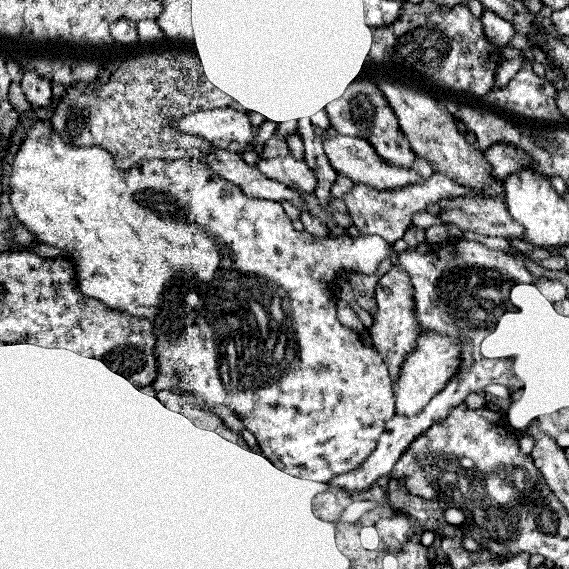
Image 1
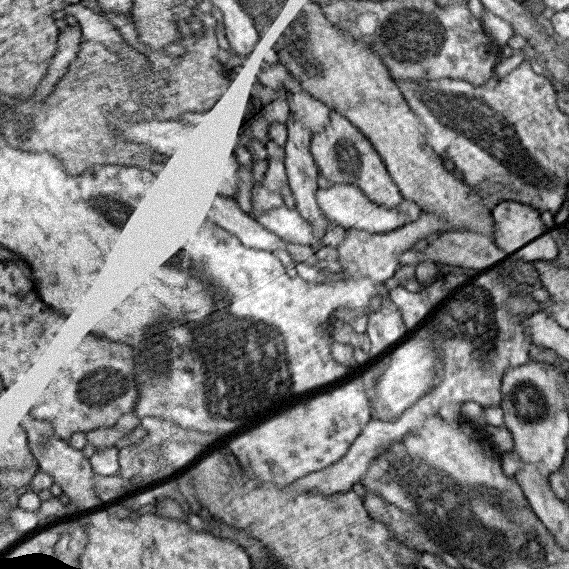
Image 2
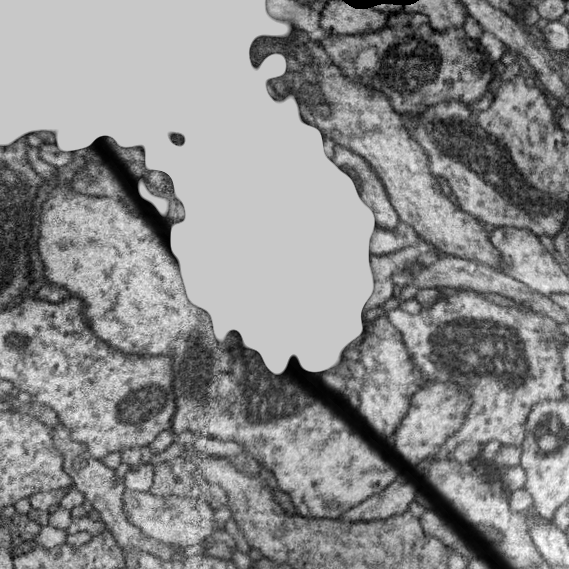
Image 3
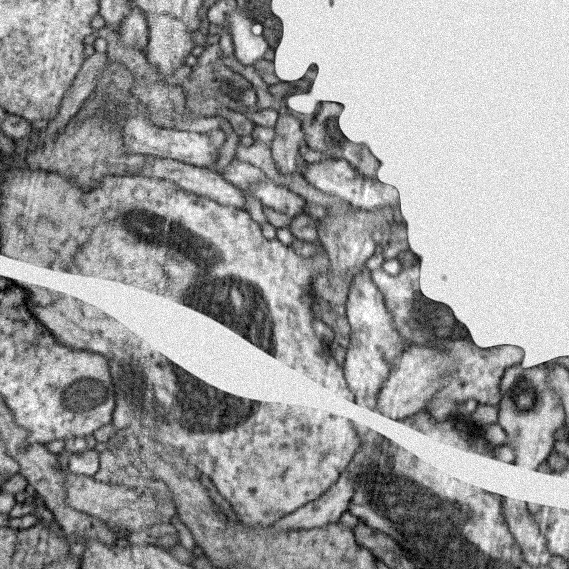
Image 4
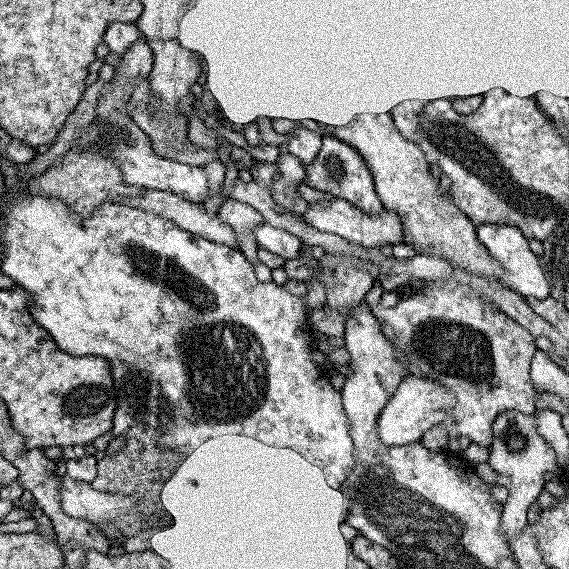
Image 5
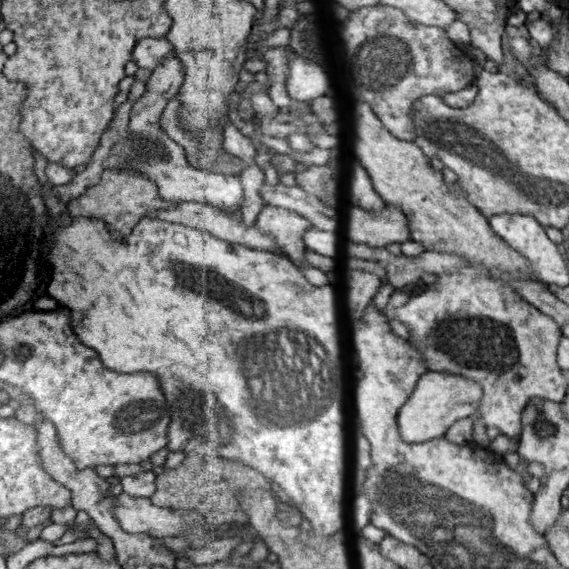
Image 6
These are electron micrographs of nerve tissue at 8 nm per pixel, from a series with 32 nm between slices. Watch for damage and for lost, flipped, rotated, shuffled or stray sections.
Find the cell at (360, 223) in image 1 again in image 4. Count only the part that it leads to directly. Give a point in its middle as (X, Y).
(347, 240)

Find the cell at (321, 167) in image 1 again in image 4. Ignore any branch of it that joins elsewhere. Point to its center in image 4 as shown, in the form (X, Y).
(289, 134)

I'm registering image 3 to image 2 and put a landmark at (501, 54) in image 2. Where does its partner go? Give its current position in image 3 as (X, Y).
(496, 70)

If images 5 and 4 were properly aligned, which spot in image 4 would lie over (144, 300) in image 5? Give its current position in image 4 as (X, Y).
(148, 266)

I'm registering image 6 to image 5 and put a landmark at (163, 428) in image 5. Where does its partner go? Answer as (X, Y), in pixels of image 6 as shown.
(224, 438)

